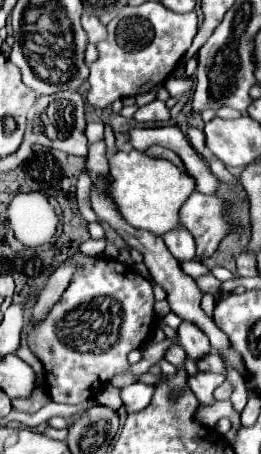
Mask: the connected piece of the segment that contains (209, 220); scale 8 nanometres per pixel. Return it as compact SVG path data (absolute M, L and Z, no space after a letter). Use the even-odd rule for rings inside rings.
M194 192L180 210L180 220L196 240L196 260L210 258L220 240L232 230L224 216L224 202L218 196Z

